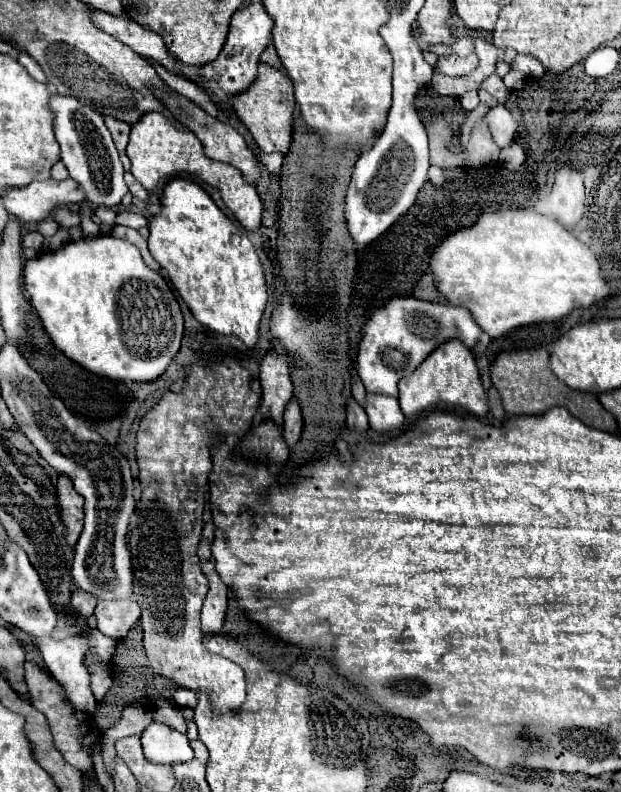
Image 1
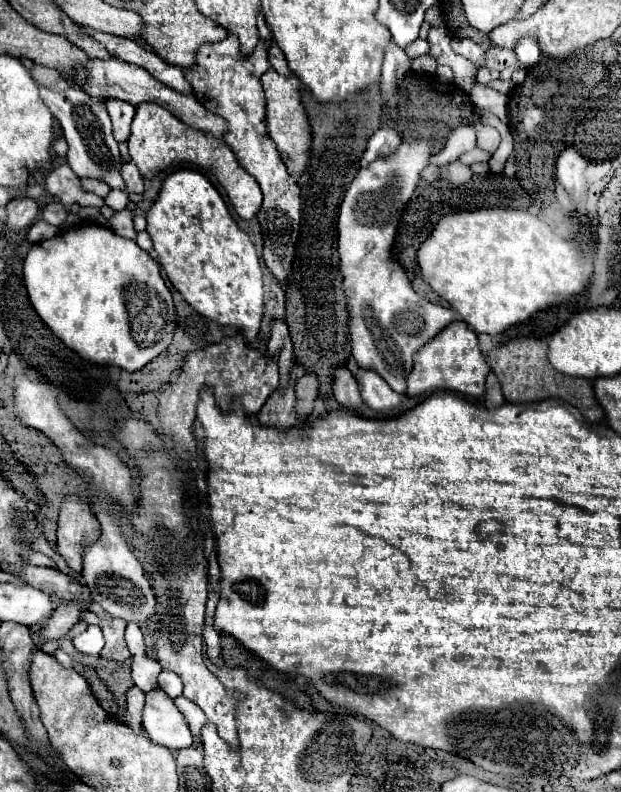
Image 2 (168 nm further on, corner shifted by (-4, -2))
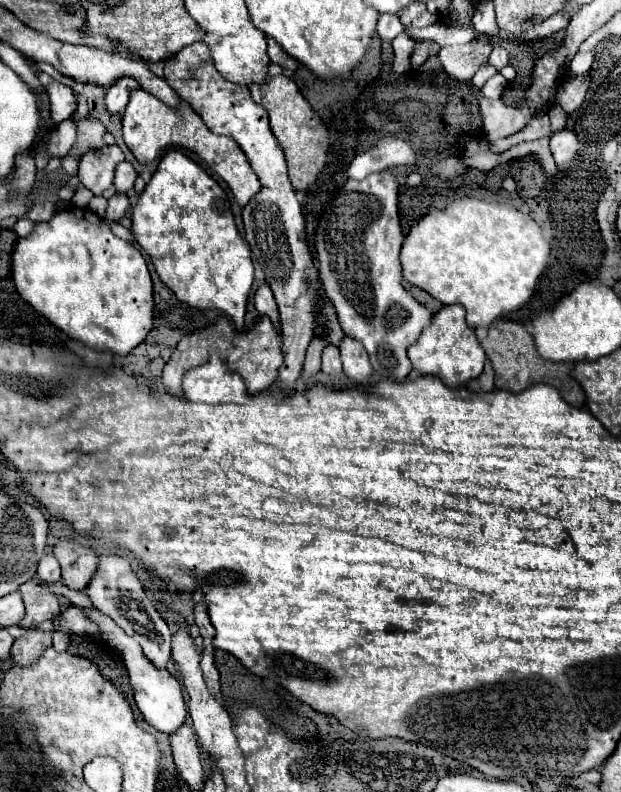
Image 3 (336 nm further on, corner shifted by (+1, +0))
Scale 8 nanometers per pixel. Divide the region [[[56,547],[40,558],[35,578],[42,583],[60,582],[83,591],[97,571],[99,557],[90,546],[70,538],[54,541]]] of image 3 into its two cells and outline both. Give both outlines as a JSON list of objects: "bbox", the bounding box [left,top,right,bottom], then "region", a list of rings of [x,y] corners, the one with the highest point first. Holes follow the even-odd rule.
[{"bbox":[51,538,99,591],"region":[[[59,538],[56,539],[54,543],[56,543],[56,547],[54,547],[54,549],[51,548],[51,551],[61,566],[61,583],[71,590],[83,591],[83,589],[87,587],[88,582],[90,582],[90,579],[92,579],[93,574],[97,571],[99,557],[90,546],[77,542],[77,540]]]},{"bbox":[35,551,61,583],"region":[[[46,551],[46,554],[40,558],[35,578],[38,578],[42,583],[61,581],[61,566],[52,551]]]}]

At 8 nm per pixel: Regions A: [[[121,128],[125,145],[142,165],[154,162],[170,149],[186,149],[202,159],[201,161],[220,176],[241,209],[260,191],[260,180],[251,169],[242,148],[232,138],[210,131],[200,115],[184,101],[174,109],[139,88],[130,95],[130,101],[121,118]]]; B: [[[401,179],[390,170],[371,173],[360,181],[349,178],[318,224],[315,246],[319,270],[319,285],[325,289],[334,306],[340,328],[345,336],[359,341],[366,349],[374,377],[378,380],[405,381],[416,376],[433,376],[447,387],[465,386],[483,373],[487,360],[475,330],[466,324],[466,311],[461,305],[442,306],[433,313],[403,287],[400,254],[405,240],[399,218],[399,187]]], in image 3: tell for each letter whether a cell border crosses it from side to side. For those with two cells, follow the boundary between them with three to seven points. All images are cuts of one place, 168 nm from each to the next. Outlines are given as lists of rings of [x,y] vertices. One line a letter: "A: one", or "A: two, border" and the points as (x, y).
A: one
B: two, border (434, 314), (431, 323), (406, 350), (407, 359), (413, 372)

